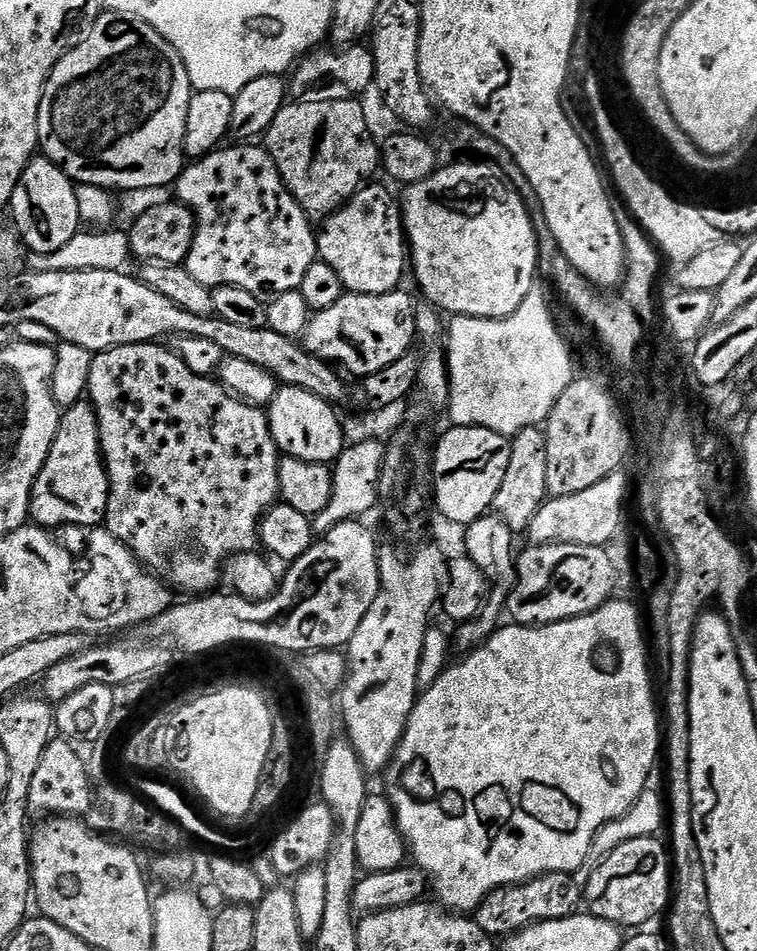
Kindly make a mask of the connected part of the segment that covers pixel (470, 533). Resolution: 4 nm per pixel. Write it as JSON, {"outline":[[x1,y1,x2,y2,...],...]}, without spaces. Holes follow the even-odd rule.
{"outline":[[485,514,480,519,475,520,473,524,467,525,463,529,464,548,463,551,482,570,482,574,488,579,489,593,484,601,483,608,474,617,473,620,467,620,459,625,454,632,454,644,461,648,461,653,467,654,473,648,480,647,493,632,496,631,501,623,500,612,505,611,508,603,508,596,514,590,516,585,516,561,518,559,517,549,512,549,512,540,514,533,506,522,502,522,500,517,495,514],[500,620,500,621,499,621]]}

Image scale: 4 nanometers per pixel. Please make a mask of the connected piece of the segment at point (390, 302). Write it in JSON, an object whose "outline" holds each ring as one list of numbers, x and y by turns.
{"outline":[[397,290,377,296,345,294,334,306,312,312,304,327,302,347,320,360,339,366,349,377,363,378,386,370,390,362,398,362,416,339,416,304,404,290]]}

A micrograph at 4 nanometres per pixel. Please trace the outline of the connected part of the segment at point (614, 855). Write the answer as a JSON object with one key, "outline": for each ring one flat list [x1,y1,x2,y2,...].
{"outline":[[643,836,622,842,583,884,582,904,587,915,602,918,621,930,640,930,648,926,670,904,670,852,665,841,663,844,656,836]]}

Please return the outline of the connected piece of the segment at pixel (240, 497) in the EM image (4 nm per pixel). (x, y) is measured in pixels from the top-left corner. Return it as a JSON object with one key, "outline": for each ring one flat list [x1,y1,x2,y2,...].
{"outline":[[153,342,136,345,120,345,93,355,90,362,90,376,87,399,96,414,96,433,100,436,100,453,104,455,104,468,108,471,108,505,103,527,124,543,137,560,161,580,168,588,188,594,208,594,220,584,220,571,225,571,230,558,244,552,257,551,260,544,260,522,264,513,277,503,280,495,278,486,278,466,282,453,277,448,268,425,268,413,263,407,250,404,238,396,233,396,219,379,199,376,182,362,182,358,171,347,163,348,163,343]]}

